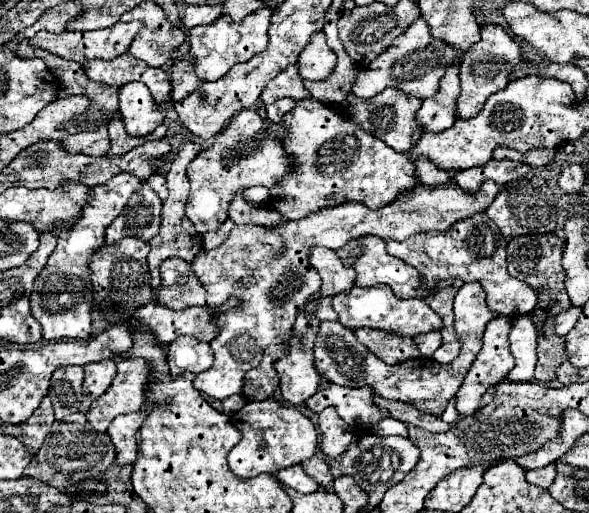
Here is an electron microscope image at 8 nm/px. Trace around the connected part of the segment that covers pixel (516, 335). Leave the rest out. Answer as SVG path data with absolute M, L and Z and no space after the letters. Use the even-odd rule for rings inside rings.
M518 316L510 330L510 350L516 358L516 366L508 372L508 380L512 382L528 382L534 378L536 366L536 346L538 334L536 326L528 316Z

